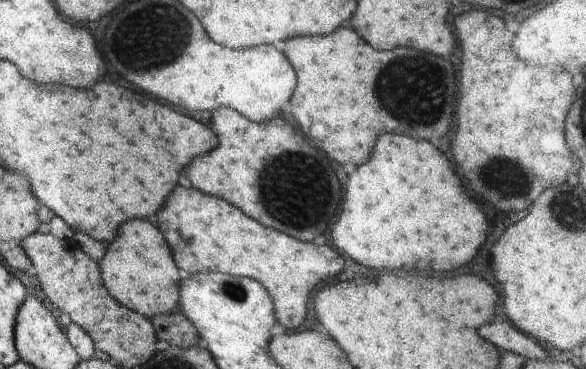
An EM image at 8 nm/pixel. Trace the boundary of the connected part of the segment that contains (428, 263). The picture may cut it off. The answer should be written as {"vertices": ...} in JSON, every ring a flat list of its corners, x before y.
{"vertices":[[387,133,379,137,373,147,371,159,351,173,345,193,345,203,341,205,339,221,333,227,335,245,361,265,375,269,435,269,453,271,463,263,469,263,487,237,487,219,479,203,475,203,461,185,449,159,437,153,427,141,415,141,405,135]]}

